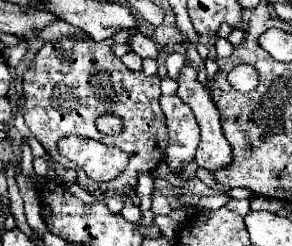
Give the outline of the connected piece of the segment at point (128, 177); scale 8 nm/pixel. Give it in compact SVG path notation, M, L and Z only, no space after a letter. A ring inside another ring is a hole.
M62 37L56 41L44 43L34 59L28 65L28 71L22 75L22 115L24 123L30 127L34 137L50 149L52 157L62 165L70 165L70 161L58 155L58 139L68 135L84 135L88 139L100 141L104 145L116 145L128 153L128 167L108 183L96 183L88 179L82 169L78 171L78 181L88 187L100 187L104 191L120 191L124 187L134 187L138 181L138 173L154 171L154 167L164 159L168 131L166 117L158 105L160 99L160 79L158 75L146 77L142 71L130 71L114 53L114 41L92 41L92 39L74 39ZM102 113L120 115L124 129L116 137L102 135L94 121Z

